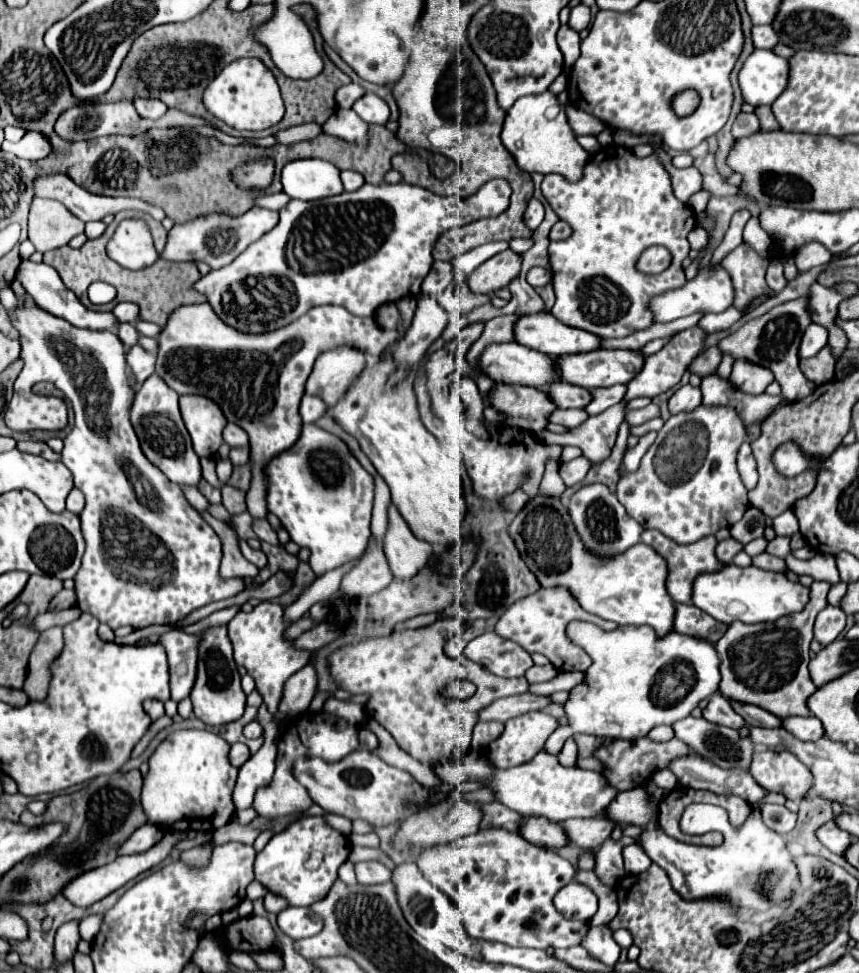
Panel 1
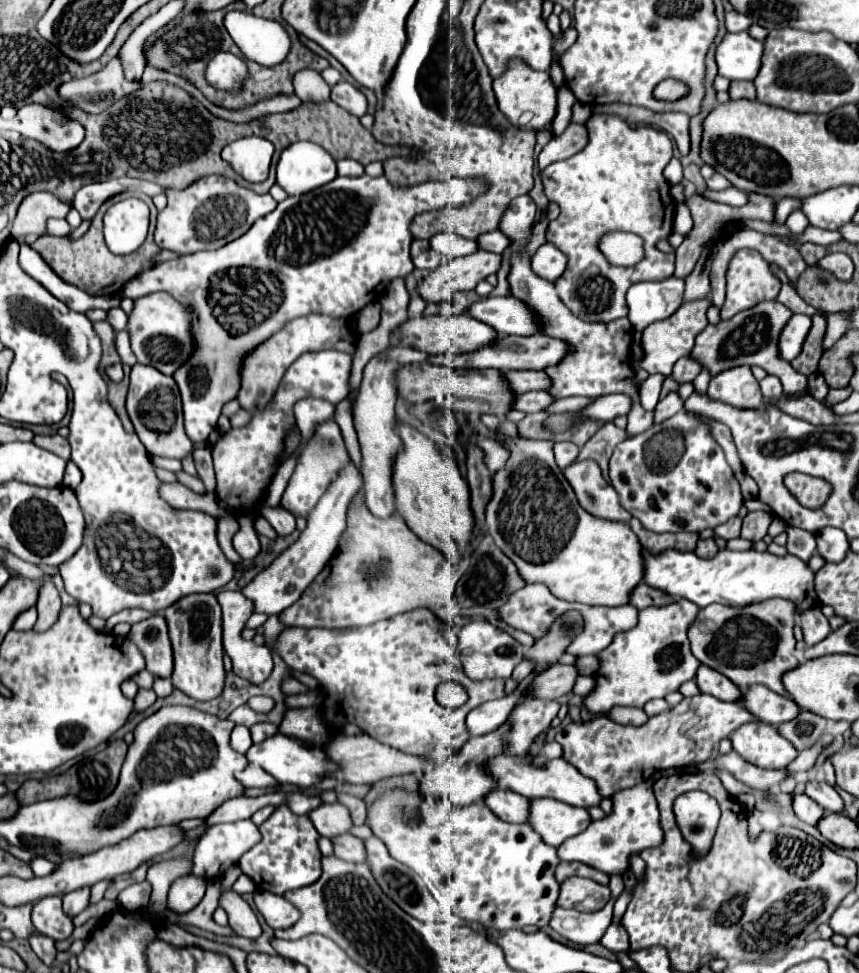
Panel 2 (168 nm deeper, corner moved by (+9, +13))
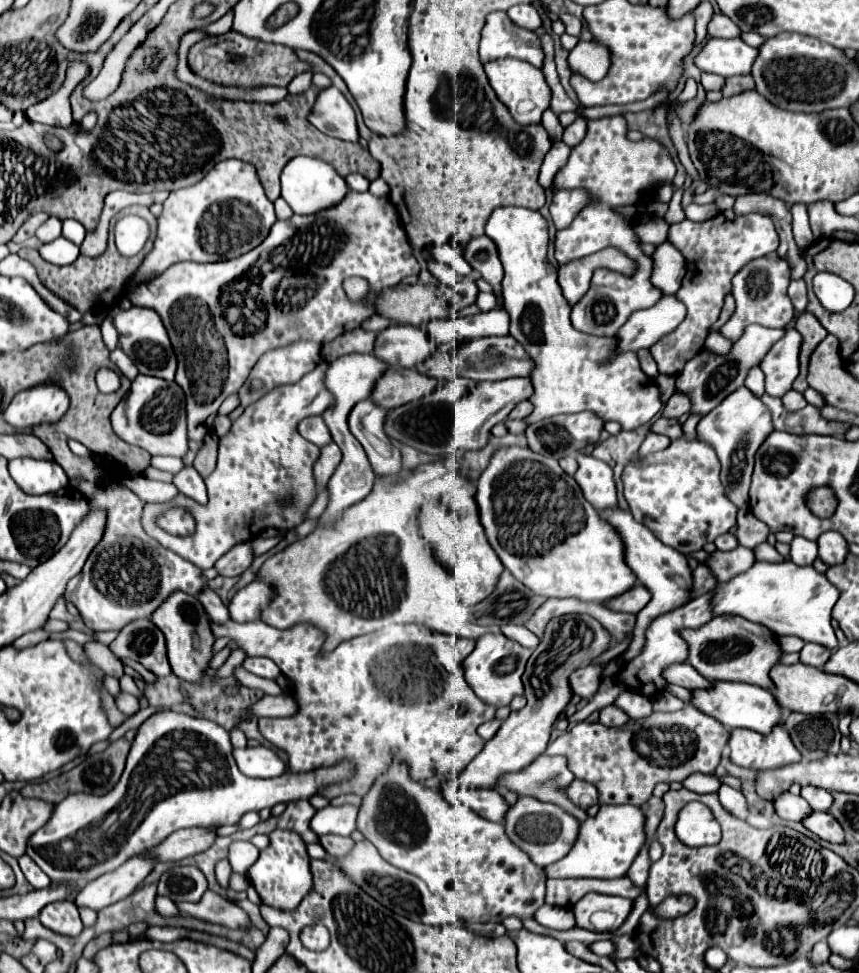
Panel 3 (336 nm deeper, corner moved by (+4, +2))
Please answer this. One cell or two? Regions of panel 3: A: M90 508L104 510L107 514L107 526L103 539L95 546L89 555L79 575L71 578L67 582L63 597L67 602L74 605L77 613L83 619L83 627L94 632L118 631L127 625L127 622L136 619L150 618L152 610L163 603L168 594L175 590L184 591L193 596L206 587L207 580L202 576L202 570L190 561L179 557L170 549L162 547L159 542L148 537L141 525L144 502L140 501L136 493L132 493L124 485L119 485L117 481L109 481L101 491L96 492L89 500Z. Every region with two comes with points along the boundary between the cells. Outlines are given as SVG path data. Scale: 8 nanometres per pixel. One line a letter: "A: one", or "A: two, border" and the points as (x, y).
A: one

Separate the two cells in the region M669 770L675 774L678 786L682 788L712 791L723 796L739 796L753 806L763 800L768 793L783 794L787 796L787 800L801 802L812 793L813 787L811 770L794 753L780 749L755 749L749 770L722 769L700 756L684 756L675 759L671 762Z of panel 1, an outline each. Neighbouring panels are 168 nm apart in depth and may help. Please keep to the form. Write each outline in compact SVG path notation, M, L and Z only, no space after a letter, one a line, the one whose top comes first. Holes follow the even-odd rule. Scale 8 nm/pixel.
M769 748L755 749L748 772L768 793L783 794L787 796L787 800L801 802L812 793L813 775L811 770L790 751Z
M700 756L675 759L669 770L675 774L678 786L682 788L712 791L723 796L739 796L753 806L768 795L768 791L753 779L748 770L722 769Z

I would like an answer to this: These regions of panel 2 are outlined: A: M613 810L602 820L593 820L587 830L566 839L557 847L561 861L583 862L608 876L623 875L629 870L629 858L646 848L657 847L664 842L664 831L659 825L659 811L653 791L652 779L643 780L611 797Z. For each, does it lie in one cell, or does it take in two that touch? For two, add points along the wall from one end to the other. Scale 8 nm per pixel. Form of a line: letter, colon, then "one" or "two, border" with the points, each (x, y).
A: one

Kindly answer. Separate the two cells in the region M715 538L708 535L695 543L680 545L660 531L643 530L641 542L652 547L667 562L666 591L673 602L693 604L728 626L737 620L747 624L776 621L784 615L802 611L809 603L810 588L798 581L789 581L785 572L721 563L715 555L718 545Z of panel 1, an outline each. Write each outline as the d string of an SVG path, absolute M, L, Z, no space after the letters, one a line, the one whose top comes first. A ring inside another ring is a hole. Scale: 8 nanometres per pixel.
M643 530L641 542L652 547L667 562L666 591L673 599L673 602L690 604L693 588L692 582L695 580L695 576L705 572L719 571L724 567L724 563L721 563L715 555L715 549L718 545L715 538L713 535L708 535L708 537L702 537L699 541L695 541L695 543L680 545L680 543L675 543L667 536L662 535L660 531Z
M729 563L719 571L695 576L690 604L728 626L737 620L747 624L776 621L784 615L802 611L810 599L810 588L798 581L789 581L785 574L753 565L738 567Z

